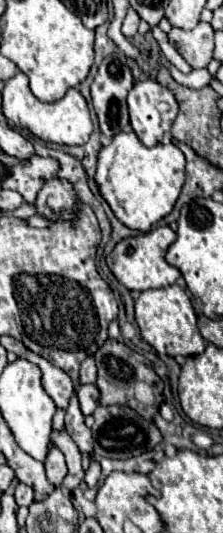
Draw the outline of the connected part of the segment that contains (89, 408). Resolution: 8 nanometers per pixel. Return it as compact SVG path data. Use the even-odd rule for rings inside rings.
M84 384L78 388L76 392L78 400L80 400L80 408L82 408L82 414L88 416L94 412L94 408L98 406L98 398L100 398L100 392L94 384Z

